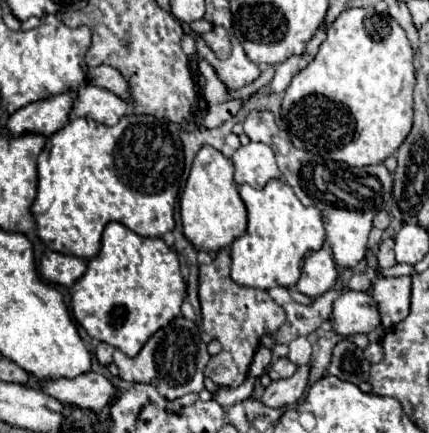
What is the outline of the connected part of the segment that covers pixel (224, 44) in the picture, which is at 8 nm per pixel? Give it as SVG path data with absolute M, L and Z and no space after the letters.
M213 27L207 35L203 35L203 39L207 41L207 45L213 49L217 57L227 57L231 53L231 43L225 27Z

